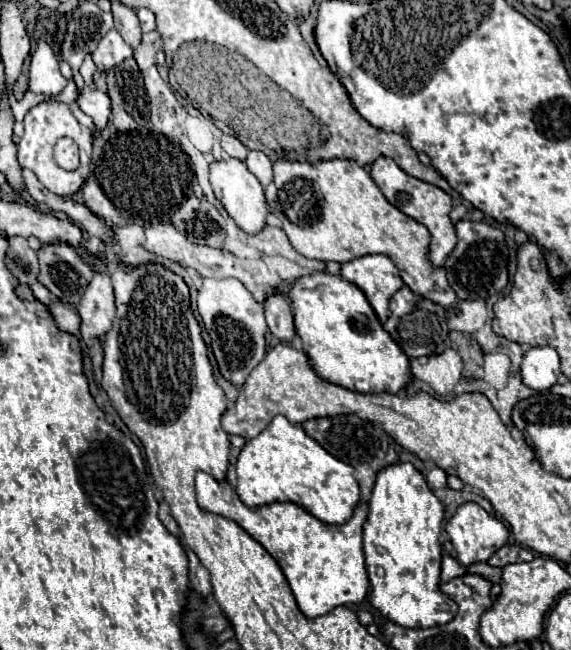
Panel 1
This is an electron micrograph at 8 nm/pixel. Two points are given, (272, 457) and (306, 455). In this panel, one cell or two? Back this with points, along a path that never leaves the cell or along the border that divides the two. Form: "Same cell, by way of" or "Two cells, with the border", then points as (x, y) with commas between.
Same cell, by way of (289, 449)

